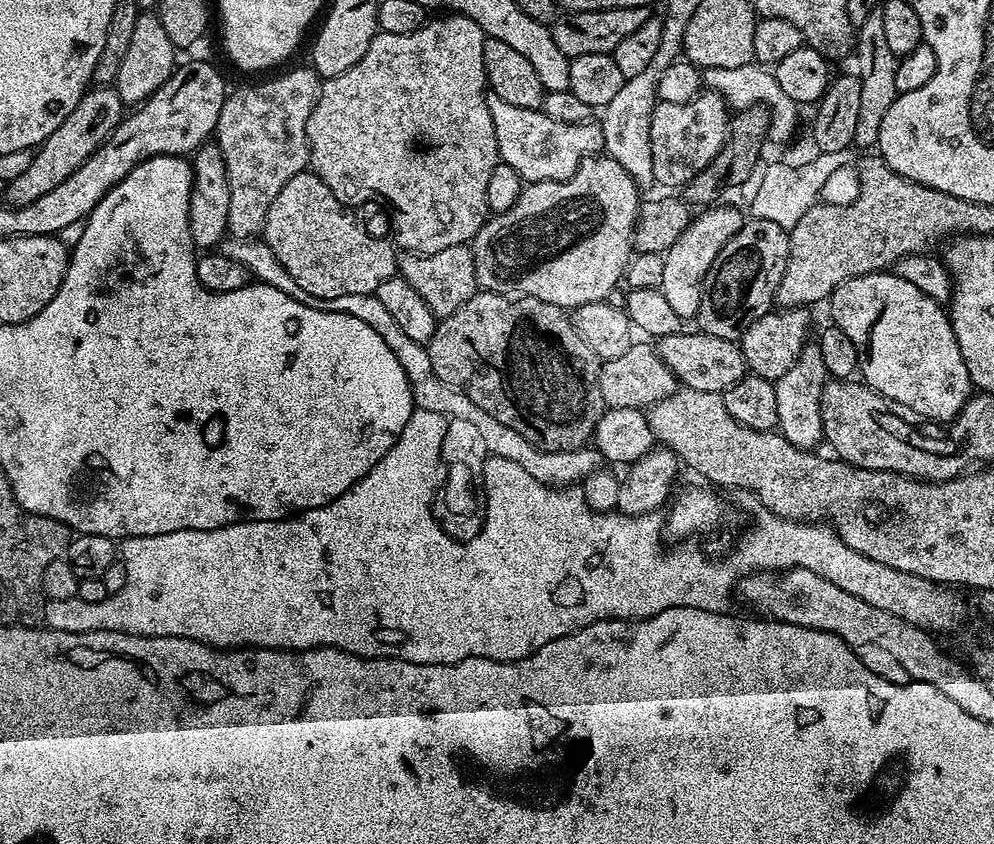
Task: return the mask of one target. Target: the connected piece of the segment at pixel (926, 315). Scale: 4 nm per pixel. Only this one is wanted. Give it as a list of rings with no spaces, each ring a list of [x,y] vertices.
[[[892,270],[855,276],[832,292],[831,304],[831,323],[854,342],[860,359],[858,372],[869,388],[893,405],[901,404],[896,406],[909,408],[914,415],[925,416],[928,420],[952,420],[963,410],[968,395],[974,392],[974,385],[966,370],[962,350],[958,350],[949,313],[945,309],[943,312],[937,301],[922,294],[914,282],[906,282],[906,278],[897,276]]]

